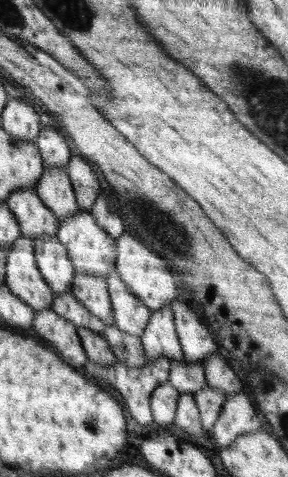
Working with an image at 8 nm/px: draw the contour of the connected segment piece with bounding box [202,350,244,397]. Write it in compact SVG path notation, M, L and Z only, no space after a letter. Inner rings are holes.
M216 350L212 356L208 356L202 364L209 388L225 397L243 392L244 383L236 376L231 364L219 350Z

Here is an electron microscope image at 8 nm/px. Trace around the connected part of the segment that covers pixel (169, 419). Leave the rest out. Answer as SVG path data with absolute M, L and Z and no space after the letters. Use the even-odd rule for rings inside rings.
M170 382L158 384L150 395L150 408L153 421L159 424L159 428L173 428L176 416L179 393Z

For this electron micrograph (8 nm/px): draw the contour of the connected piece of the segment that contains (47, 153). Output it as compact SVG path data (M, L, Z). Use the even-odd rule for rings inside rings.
M53 127L44 128L39 132L37 148L41 150L45 166L64 168L70 162L71 152L66 140Z

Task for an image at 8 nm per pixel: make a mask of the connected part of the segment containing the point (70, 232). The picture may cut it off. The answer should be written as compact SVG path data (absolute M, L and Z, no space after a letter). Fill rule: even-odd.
M78 211L69 219L62 220L58 227L57 234L59 242L65 247L66 253L70 256L70 262L75 272L82 272L88 276L104 276L107 278L110 270L115 268L117 255L117 240L112 240L94 220L94 216L88 212Z

